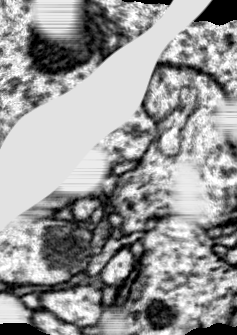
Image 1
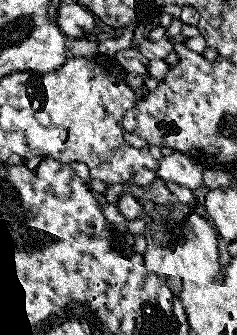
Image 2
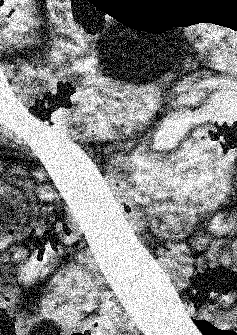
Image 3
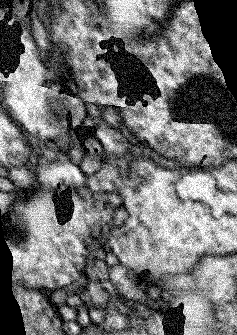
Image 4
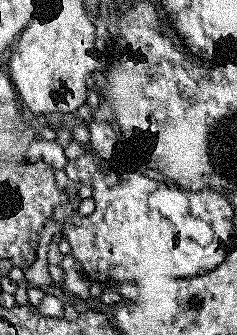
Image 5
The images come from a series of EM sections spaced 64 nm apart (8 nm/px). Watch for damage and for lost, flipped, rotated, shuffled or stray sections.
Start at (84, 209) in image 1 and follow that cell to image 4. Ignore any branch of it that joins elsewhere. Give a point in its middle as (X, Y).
(114, 144)

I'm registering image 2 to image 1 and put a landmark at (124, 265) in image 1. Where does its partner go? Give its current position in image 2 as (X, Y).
(184, 167)

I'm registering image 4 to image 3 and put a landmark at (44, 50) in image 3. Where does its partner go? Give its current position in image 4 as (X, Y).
(142, 35)

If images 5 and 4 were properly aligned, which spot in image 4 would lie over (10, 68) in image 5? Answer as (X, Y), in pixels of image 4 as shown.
(5, 106)

